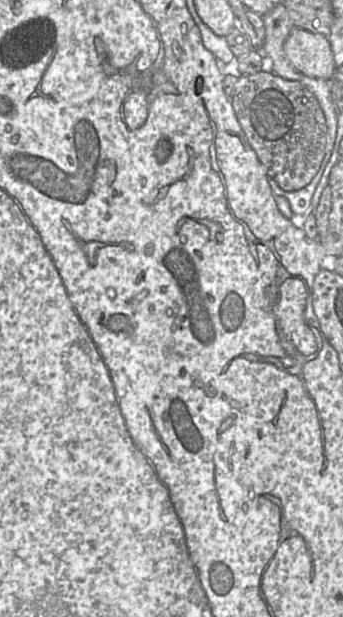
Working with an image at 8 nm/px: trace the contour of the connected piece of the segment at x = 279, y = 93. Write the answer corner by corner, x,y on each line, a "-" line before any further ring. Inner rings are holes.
264,68
258,73
239,77
230,101
238,123
267,176
284,191
297,191
307,186
317,174
325,156
327,124
316,97
300,82
286,80
269,68

